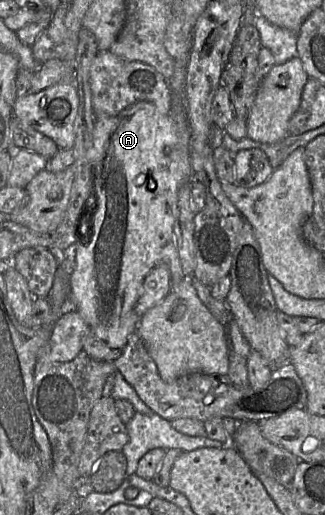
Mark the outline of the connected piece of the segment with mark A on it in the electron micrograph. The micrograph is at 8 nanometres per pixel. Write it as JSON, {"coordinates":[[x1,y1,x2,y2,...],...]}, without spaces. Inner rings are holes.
{"coordinates":[[148,101,136,102,115,116,97,117,92,135,92,171,93,171,93,194,98,202,97,210,88,226,88,234,82,240,77,240,75,268,70,279,69,306,77,311,87,325,87,333,83,339,83,350,93,359,113,362,123,352,129,336,137,331,141,316,135,312,135,305,142,293,143,281,146,275,160,263,171,264,175,280,189,279,181,268,180,259,174,245,173,226,176,218,178,191,186,182,194,181,195,173,191,164,190,143,179,138,177,127,171,115,160,113,157,107]]}

